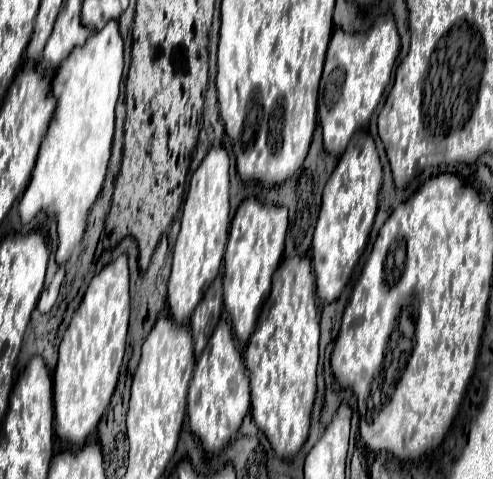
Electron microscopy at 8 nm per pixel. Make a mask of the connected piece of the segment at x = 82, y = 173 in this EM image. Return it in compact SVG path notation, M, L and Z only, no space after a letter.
M108 21L104 29L94 31L82 47L76 47L72 51L72 55L58 67L58 73L52 81L52 95L56 99L54 117L44 135L44 141L36 159L36 167L32 171L32 181L18 209L20 209L20 217L24 225L30 223L42 211L56 217L58 237L60 237L58 253L56 253L58 265L64 265L68 257L72 255L74 247L82 241L90 209L96 203L102 191L104 179L106 179L108 161L112 155L112 141L114 141L114 107L120 95L122 71L124 71L124 41L118 33L118 21Z

